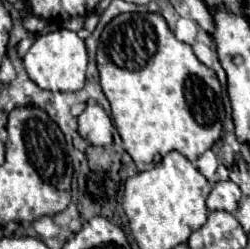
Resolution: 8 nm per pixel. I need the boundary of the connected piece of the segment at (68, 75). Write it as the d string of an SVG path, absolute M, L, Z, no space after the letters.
M67 28L39 36L35 44L29 48L29 52L23 56L23 62L29 78L45 90L75 92L75 90L81 90L85 84L85 70L87 70L85 42L77 36L77 32L71 32Z

